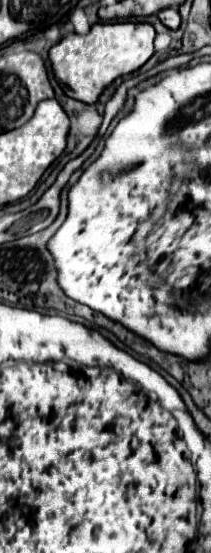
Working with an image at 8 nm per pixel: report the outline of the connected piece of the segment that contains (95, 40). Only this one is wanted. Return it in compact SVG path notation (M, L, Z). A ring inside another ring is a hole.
M110 22L94 24L88 34L68 34L50 48L50 64L66 96L84 104L94 104L102 90L120 76L138 70L154 54L154 28L150 24Z

